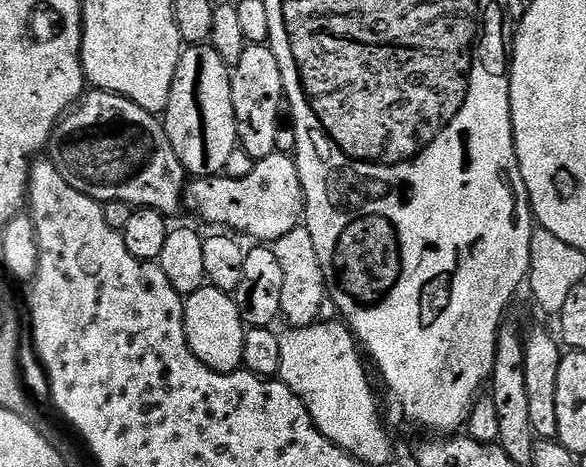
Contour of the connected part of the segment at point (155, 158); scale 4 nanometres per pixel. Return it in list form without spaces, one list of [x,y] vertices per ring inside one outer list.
[[[95,88],[81,97],[78,106],[75,113],[61,118],[46,147],[62,180],[101,204],[121,202],[127,208],[156,210],[165,216],[182,210],[186,171],[166,136],[163,121],[134,100]]]

